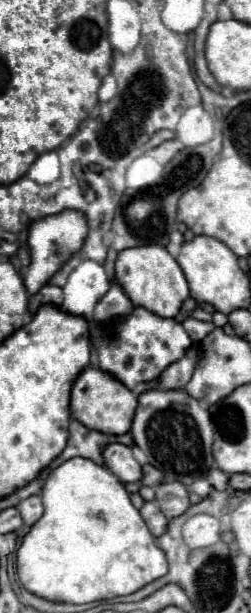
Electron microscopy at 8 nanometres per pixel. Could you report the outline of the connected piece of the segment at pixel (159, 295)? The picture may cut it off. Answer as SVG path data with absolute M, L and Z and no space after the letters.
M147 244L137 248L125 248L115 262L115 280L127 292L135 306L143 306L163 318L175 318L181 304L189 298L189 286L177 260L159 244Z

